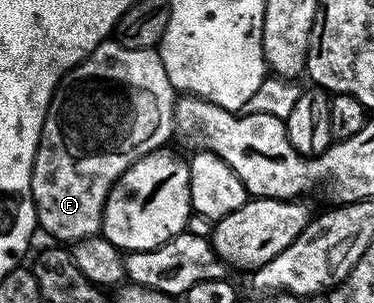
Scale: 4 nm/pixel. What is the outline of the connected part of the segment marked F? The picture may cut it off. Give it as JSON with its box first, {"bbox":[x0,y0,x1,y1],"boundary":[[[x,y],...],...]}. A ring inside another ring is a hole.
{"bbox":[32,39,177,243],"boundary":[[[115,39],[103,41],[90,54],[86,61],[80,65],[75,65],[64,80],[61,81],[59,89],[52,97],[52,102],[48,108],[48,114],[42,127],[40,142],[34,155],[34,167],[32,168],[32,201],[36,204],[36,220],[41,230],[45,229],[52,237],[57,237],[60,243],[75,243],[95,237],[101,232],[104,224],[104,204],[108,198],[108,192],[114,187],[116,180],[130,168],[135,161],[150,155],[155,149],[163,149],[174,137],[172,124],[174,123],[174,107],[176,106],[177,90],[172,88],[166,67],[162,63],[159,52],[156,49],[135,49],[134,47],[122,47]]]}

